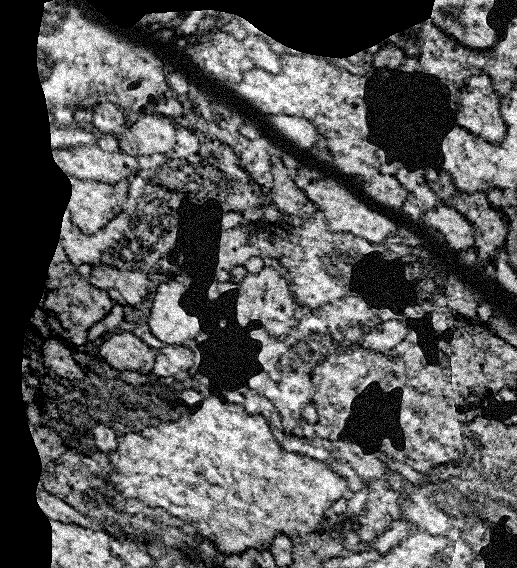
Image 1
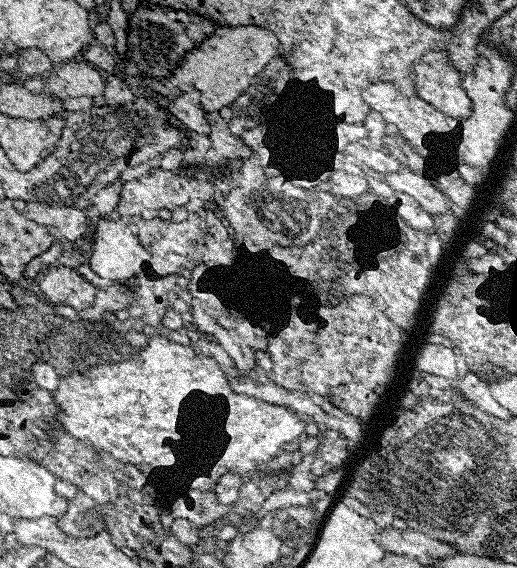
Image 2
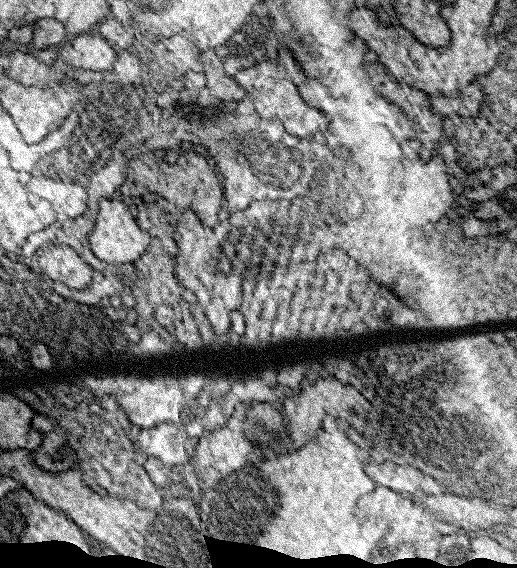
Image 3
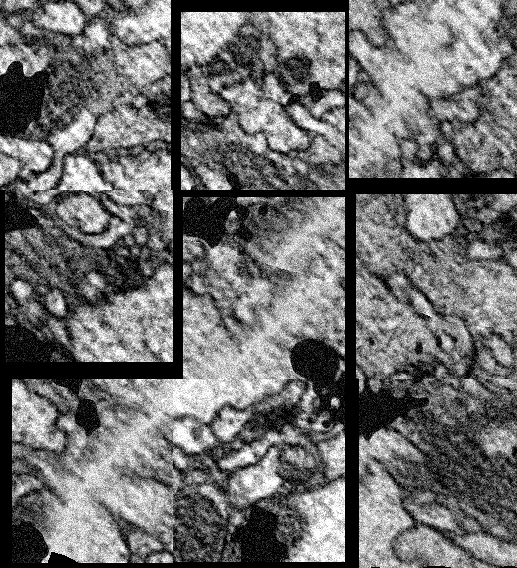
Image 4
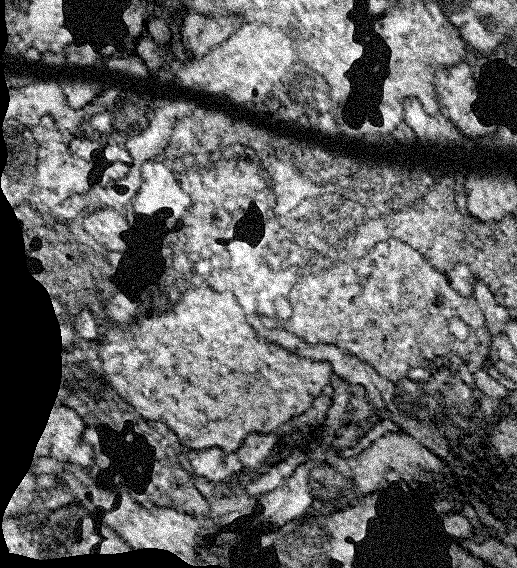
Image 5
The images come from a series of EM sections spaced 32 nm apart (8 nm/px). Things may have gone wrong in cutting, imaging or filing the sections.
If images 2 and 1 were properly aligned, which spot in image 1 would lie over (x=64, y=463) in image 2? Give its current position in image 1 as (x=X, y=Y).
(x=122, y=524)

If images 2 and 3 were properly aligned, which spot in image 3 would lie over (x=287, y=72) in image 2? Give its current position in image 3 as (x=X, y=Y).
(x=287, y=9)

